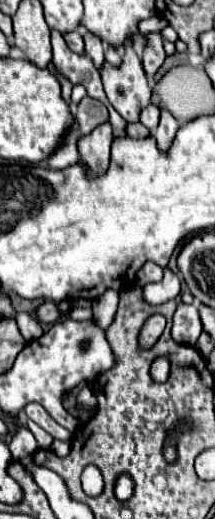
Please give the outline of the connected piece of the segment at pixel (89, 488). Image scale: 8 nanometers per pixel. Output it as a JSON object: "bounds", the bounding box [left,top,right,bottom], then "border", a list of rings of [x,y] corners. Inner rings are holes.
{"bounds":[82,466,102,496],"border":[[[86,466],[82,472],[82,488],[88,496],[98,496],[102,492],[102,474],[96,466]]]}

